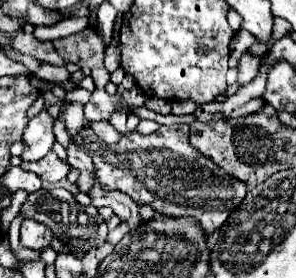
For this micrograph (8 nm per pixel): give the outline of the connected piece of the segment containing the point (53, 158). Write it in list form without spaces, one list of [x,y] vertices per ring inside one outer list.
[[[49,151],[47,157],[43,157],[41,161],[35,161],[35,163],[21,163],[19,165],[23,171],[31,171],[35,175],[39,175],[43,181],[49,181],[49,183],[57,183],[61,181],[63,177],[69,175],[71,167],[61,161],[53,151]]]

